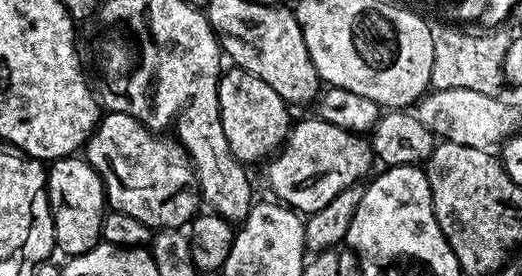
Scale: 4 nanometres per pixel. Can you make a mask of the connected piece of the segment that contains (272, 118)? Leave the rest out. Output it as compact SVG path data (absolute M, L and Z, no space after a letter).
M228 68L220 75L220 83L218 84L218 108L222 116L222 132L226 132L226 144L230 144L230 152L234 152L237 160L245 164L251 162L263 163L269 156L275 155L276 151L284 144L285 138L288 137L290 129L290 121L288 122L288 110L290 111L289 103L282 100L282 96L278 96L278 92L274 92L274 88L270 88L270 84L266 84L266 80L258 80L258 76L254 76L250 72L239 68Z

